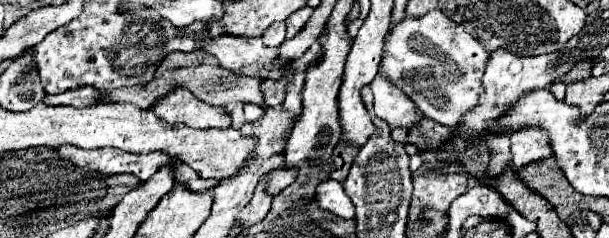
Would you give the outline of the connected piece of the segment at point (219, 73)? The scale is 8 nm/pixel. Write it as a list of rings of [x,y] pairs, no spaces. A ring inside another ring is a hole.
[[[183,66],[177,70],[165,70],[161,74],[155,74],[155,78],[147,84],[139,84],[139,86],[121,86],[121,88],[113,88],[113,90],[101,90],[101,94],[113,94],[113,98],[109,98],[109,102],[99,102],[99,104],[111,104],[111,102],[129,102],[141,108],[151,106],[151,102],[155,98],[159,98],[161,94],[169,92],[175,86],[183,86],[189,88],[201,102],[211,104],[211,106],[225,106],[229,102],[243,102],[243,104],[255,104],[263,110],[267,110],[265,106],[265,98],[261,94],[261,78],[249,78],[249,76],[233,76],[229,70],[221,68],[221,66]]]

